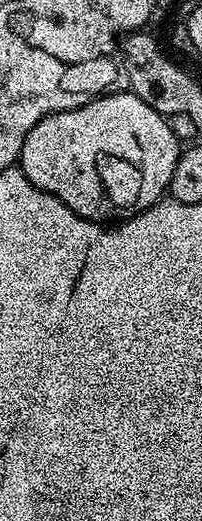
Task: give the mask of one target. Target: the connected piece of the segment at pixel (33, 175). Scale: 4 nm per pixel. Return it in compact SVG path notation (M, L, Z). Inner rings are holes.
M132 91L106 93L78 109L44 117L23 139L19 168L37 189L55 195L75 215L98 223L120 223L150 209L168 194L175 163L183 145L171 131L166 118L143 103Z

